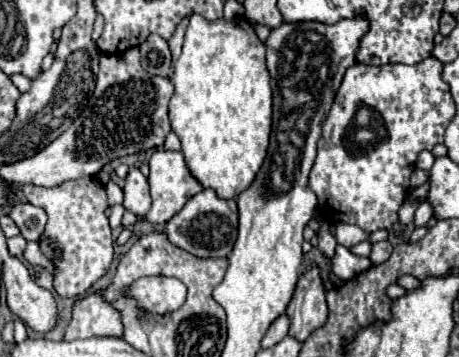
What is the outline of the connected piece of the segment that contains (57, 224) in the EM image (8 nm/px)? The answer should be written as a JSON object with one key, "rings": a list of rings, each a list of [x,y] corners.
{"rings":[[[78,178],[64,182],[54,188],[24,186],[24,196],[30,204],[40,206],[48,214],[48,224],[44,234],[52,236],[62,246],[62,260],[56,264],[54,290],[62,298],[84,296],[94,282],[98,282],[110,268],[114,259],[114,248],[110,226],[108,226],[108,200],[104,186],[94,178]]]}

